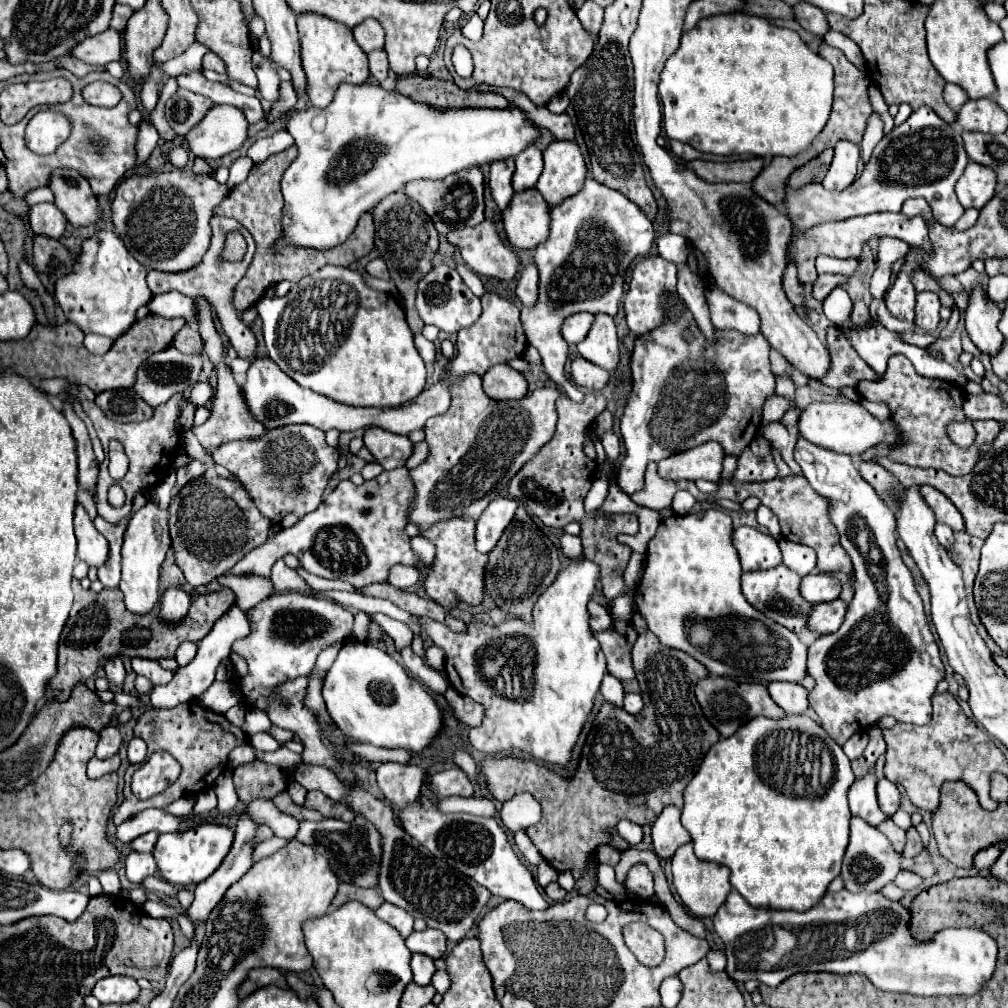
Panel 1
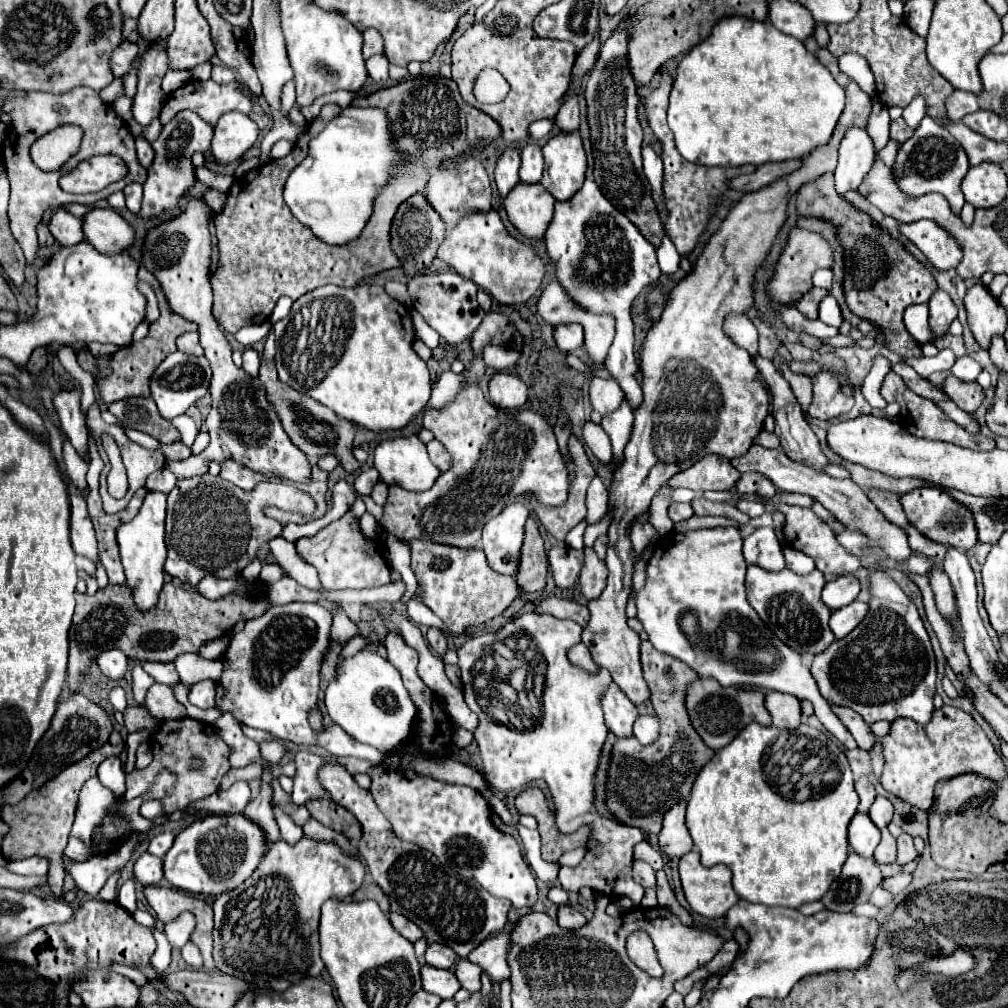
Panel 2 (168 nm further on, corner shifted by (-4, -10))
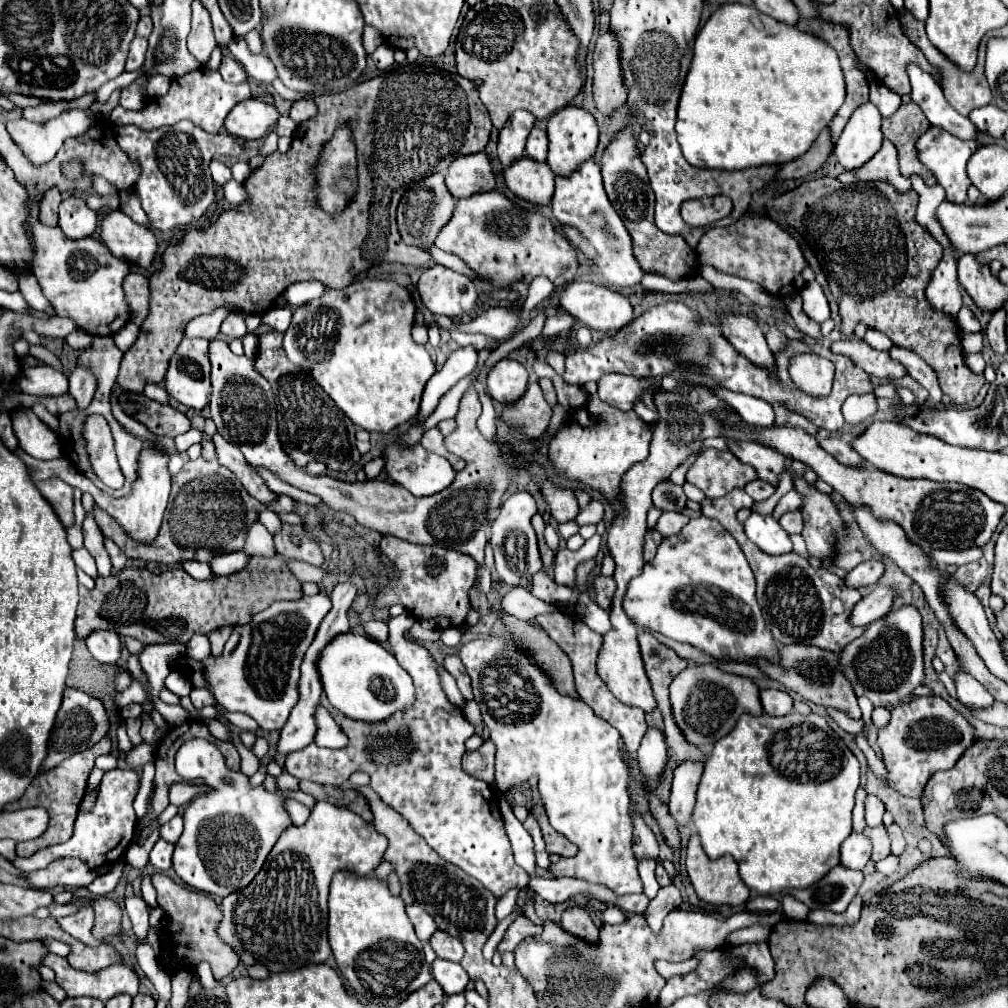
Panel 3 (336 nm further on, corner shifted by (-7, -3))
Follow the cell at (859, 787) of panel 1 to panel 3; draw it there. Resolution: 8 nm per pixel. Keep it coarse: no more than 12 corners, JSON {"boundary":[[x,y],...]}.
{"boundary":[[853,831],[843,843],[841,865],[863,869],[871,859],[871,839]]}

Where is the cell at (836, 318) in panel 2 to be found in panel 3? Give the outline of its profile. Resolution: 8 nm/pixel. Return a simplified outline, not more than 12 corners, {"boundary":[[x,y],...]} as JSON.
{"boundary":[[817,281],[803,291],[803,311],[817,323],[831,317],[829,301]]}

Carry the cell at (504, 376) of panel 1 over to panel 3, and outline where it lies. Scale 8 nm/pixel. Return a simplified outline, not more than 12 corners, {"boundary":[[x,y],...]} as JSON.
{"boundary":[[501,359],[487,375],[499,403],[515,403],[527,389],[527,369]]}

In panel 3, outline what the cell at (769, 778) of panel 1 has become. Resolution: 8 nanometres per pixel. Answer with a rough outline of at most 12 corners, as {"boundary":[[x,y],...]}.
{"boundary":[[821,715],[705,761],[707,857],[777,897],[839,865],[860,764]]}

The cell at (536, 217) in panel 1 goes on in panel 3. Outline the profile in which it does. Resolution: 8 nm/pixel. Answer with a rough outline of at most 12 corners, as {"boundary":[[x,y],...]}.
{"boundary":[[517,159],[505,183],[519,199],[549,205],[555,175],[547,163]]}

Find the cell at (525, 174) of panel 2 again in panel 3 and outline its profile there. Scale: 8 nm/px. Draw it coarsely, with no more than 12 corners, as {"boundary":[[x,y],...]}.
{"boundary":[[535,127],[525,153],[543,163],[547,159],[547,133]]}

